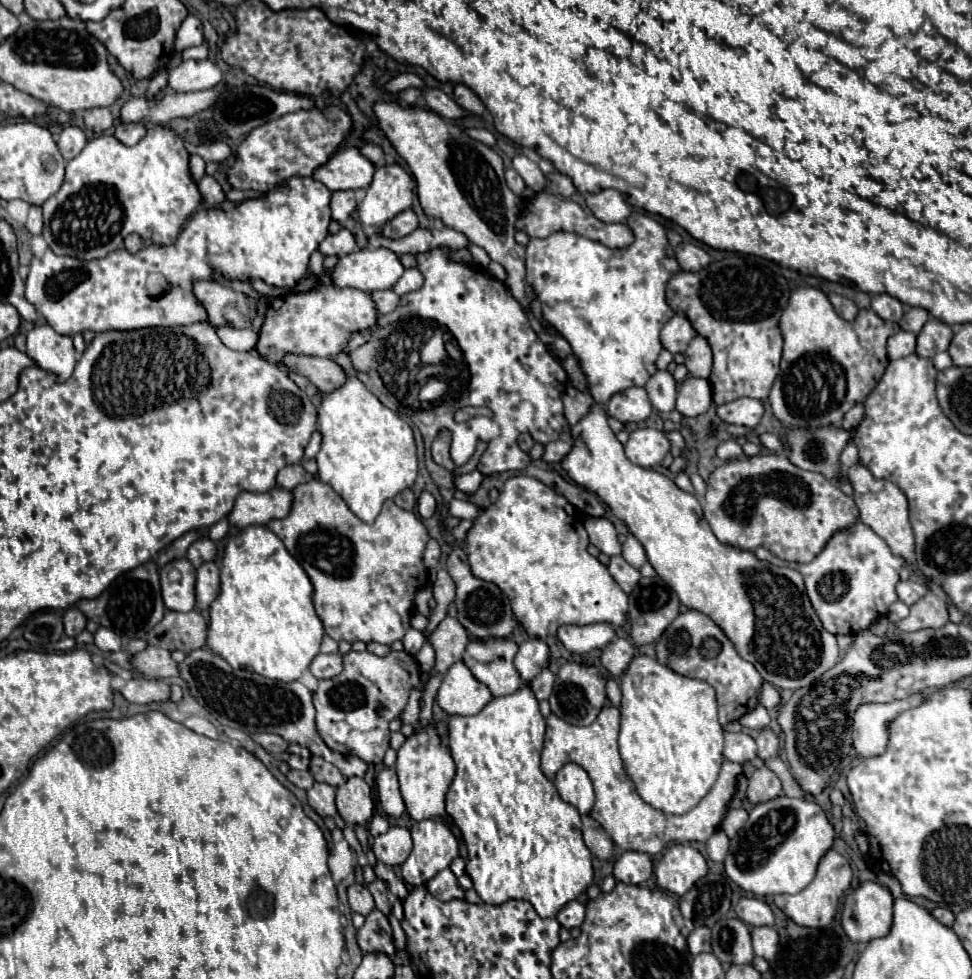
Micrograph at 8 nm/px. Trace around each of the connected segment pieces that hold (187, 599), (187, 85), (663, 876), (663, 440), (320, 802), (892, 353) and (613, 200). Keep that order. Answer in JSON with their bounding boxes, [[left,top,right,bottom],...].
[[159,558,195,612],[167,60,223,92],[655,844,705,896],[625,428,671,468],[307,782,337,816],[887,332,917,360],[587,190,631,222]]

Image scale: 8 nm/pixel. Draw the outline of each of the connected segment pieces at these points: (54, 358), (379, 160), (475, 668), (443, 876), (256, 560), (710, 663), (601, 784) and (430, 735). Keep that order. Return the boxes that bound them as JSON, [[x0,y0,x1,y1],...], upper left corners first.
[[25,324,77,382],[359,144,385,165],[463,640,523,696],[427,868,465,900],[207,526,325,682],[655,610,763,726],[541,706,743,854],[395,724,455,822]]

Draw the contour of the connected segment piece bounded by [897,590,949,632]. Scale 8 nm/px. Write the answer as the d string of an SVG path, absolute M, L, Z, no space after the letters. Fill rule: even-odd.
M927 592L919 602L911 606L911 614L897 622L903 632L915 632L921 628L939 628L949 622L947 600L935 592Z

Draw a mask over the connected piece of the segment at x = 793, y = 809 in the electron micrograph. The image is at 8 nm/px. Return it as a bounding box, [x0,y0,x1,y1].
[723,796,835,896]

